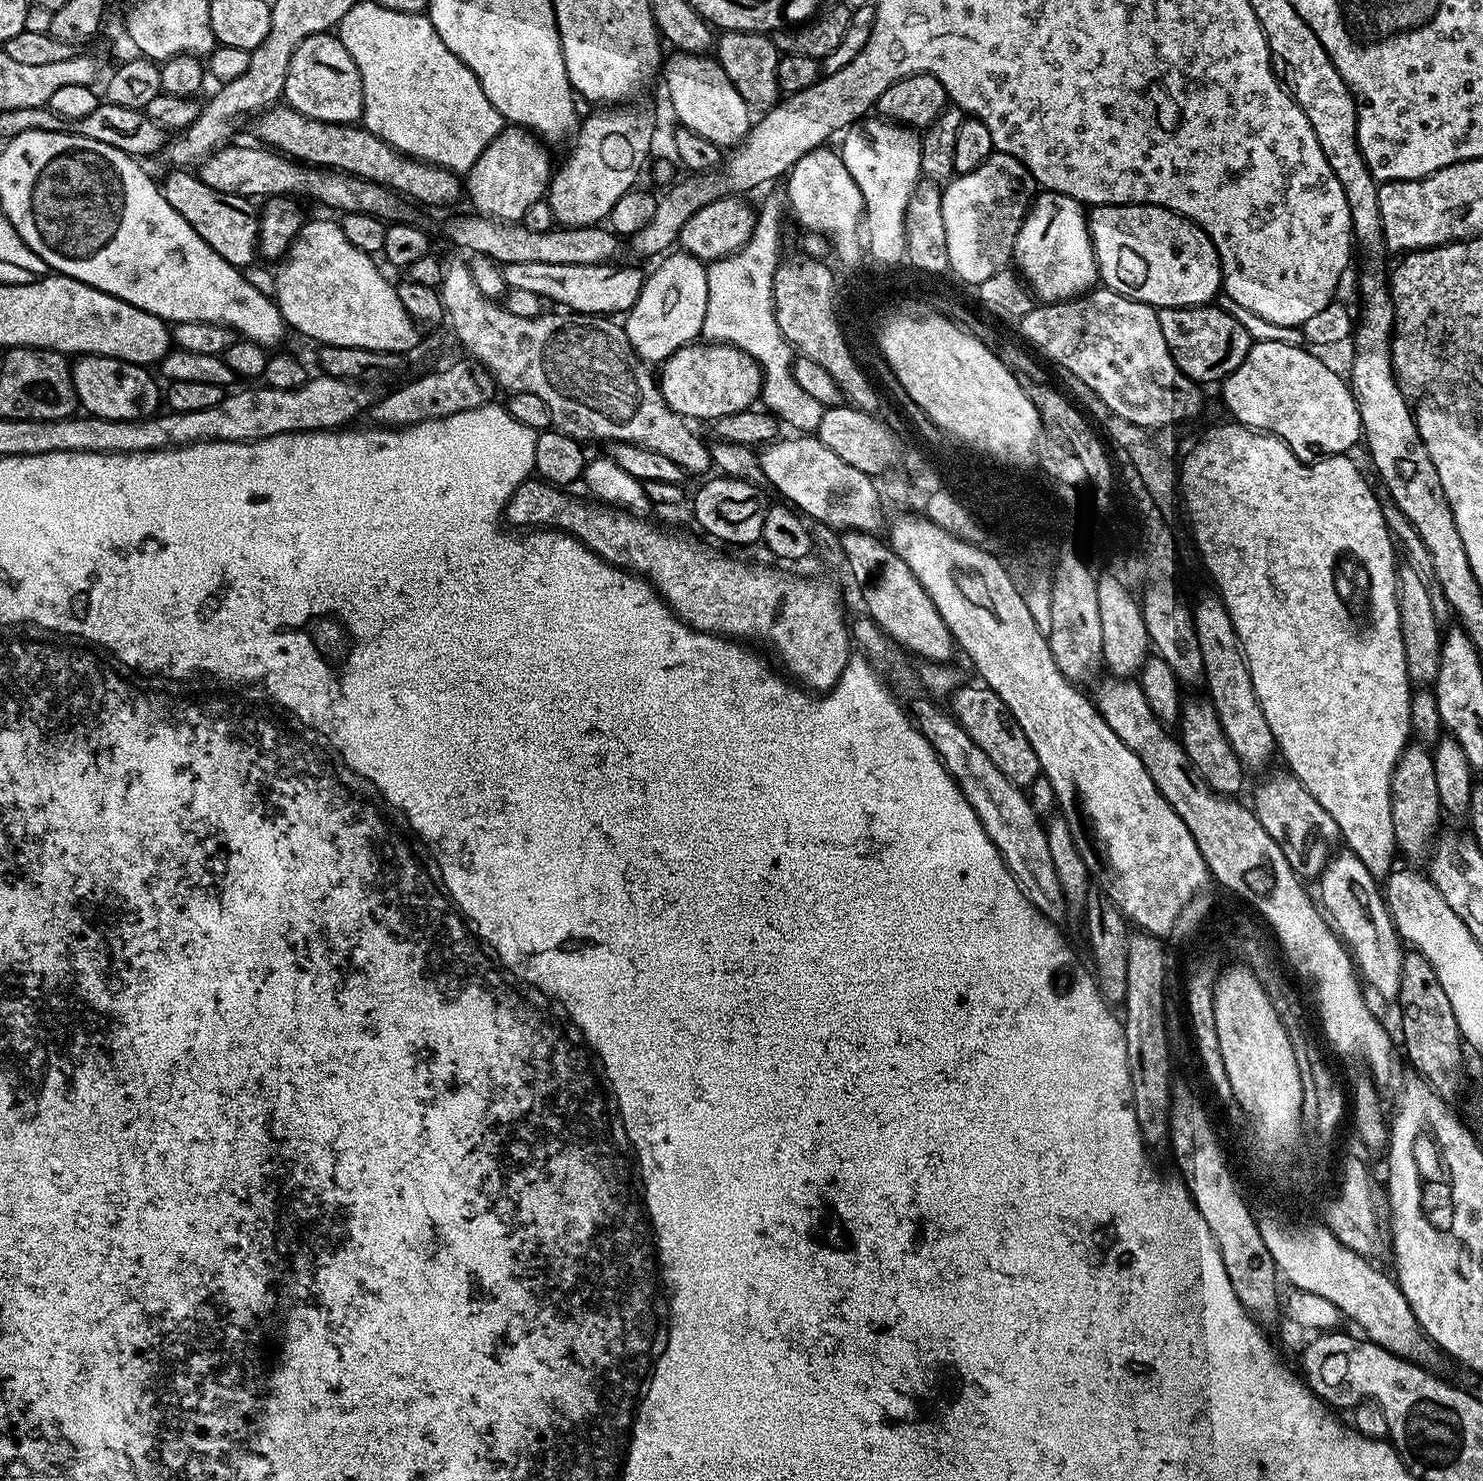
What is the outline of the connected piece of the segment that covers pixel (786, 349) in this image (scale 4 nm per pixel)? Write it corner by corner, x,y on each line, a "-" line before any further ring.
787,175
772,180
768,185
768,191
770,194
763,198
760,208
758,204
755,228
744,247
734,255
724,256
707,265
706,315
703,319
701,335
711,343
734,345
754,357
764,373
760,399
763,407
776,416
781,423
786,422
796,429
794,431
797,433
810,434
819,429
825,407
804,391
794,376
793,362
796,356
792,345
782,334
781,327
778,326
772,298
773,274
776,273
782,254
782,251
780,252
780,218
789,202

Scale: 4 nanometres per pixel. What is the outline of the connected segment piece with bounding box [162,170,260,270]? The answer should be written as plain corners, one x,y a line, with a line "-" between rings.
172,170
165,180
162,180
162,191
166,202
194,226
198,238
206,242
226,262
230,262
241,270
253,263
258,256
258,241
260,239
260,221
257,209
251,208
249,201
243,196
226,194
222,190
214,190
202,182
199,175
192,176
188,170

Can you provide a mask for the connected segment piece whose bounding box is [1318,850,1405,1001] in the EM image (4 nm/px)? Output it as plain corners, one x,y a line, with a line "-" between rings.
1340,850
1328,861
1324,873
1318,877
1319,884
1319,903
1336,935
1346,945
1363,983
1369,989
1372,987
1382,999
1395,1001
1400,994
1405,949
1377,877
1372,876
1366,866
1362,866
1355,854

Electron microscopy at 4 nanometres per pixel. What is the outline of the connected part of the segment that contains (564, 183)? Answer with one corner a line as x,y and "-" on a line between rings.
610,106
595,109
585,121
581,121
577,129
574,148
566,162
553,173
546,194
551,207
553,221
561,227
589,227
605,221
614,202
622,194
635,187
635,180
645,164
656,132
656,118
648,108
640,110
636,106

